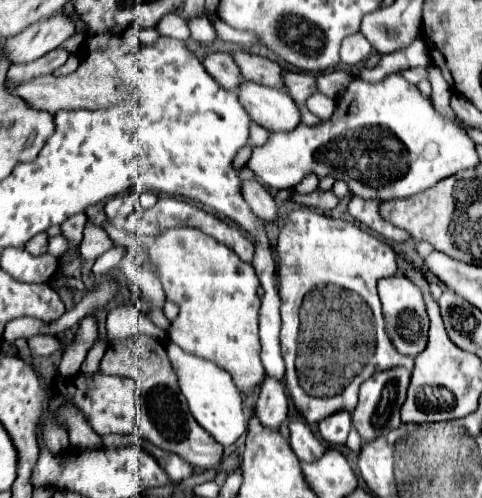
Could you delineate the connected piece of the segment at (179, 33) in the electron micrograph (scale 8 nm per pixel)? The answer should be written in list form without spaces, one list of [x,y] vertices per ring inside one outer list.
[[[166,14],[160,22],[158,22],[158,32],[168,32],[170,38],[180,38],[180,40],[188,40],[190,38],[190,30],[186,20],[182,20],[178,14]]]

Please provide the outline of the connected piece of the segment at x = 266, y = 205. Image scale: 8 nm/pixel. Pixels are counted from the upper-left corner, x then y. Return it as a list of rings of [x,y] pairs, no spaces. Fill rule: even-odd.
[[[256,180],[252,182],[242,182],[242,196],[248,202],[248,206],[252,208],[252,212],[264,220],[264,222],[276,222],[280,218],[278,214],[278,206],[272,198],[272,194]]]

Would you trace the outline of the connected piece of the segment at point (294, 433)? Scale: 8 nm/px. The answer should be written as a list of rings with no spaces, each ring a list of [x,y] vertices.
[[[290,416],[288,428],[290,428],[290,446],[298,456],[298,460],[314,462],[324,454],[326,446],[314,436],[312,428],[302,418]]]

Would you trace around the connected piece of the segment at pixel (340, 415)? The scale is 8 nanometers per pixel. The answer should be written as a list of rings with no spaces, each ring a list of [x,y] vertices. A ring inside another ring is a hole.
[[[336,412],[332,416],[328,416],[326,420],[322,420],[318,424],[320,434],[326,442],[330,442],[332,446],[338,444],[346,444],[348,432],[352,428],[352,420],[350,420],[350,412]]]

